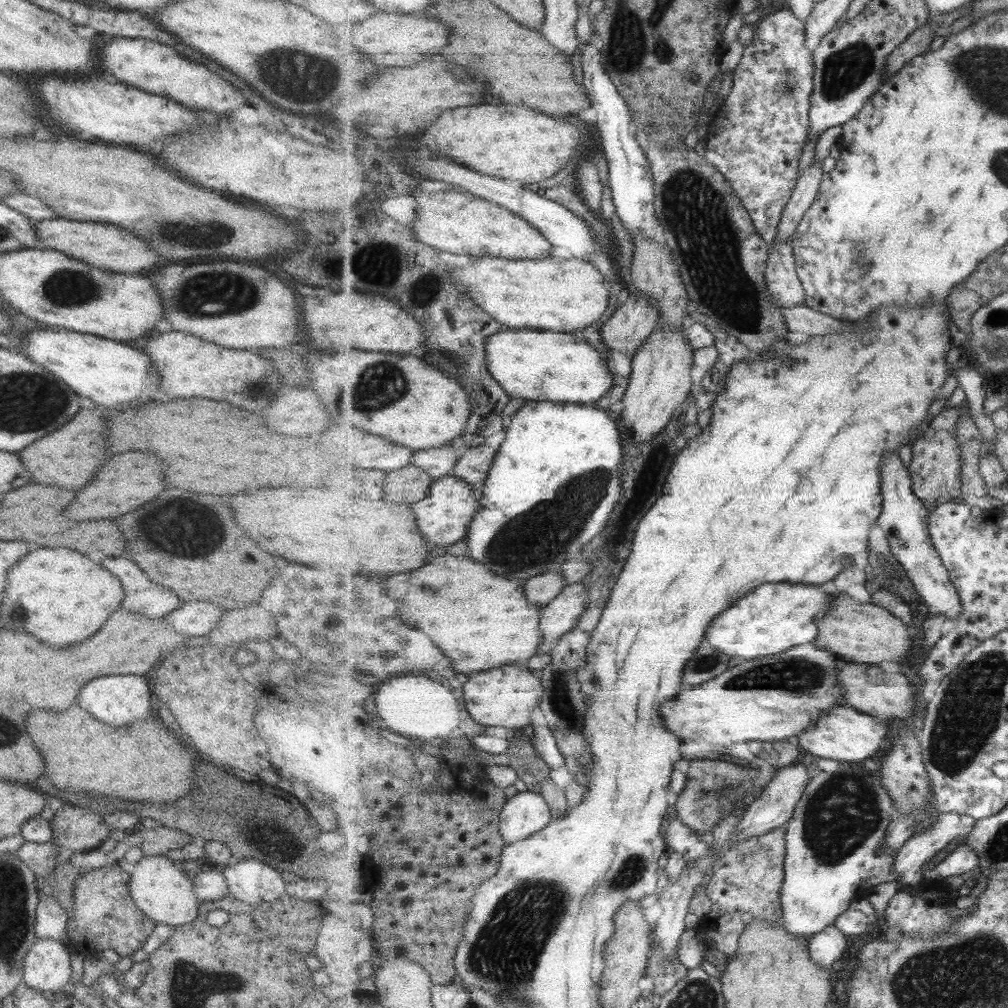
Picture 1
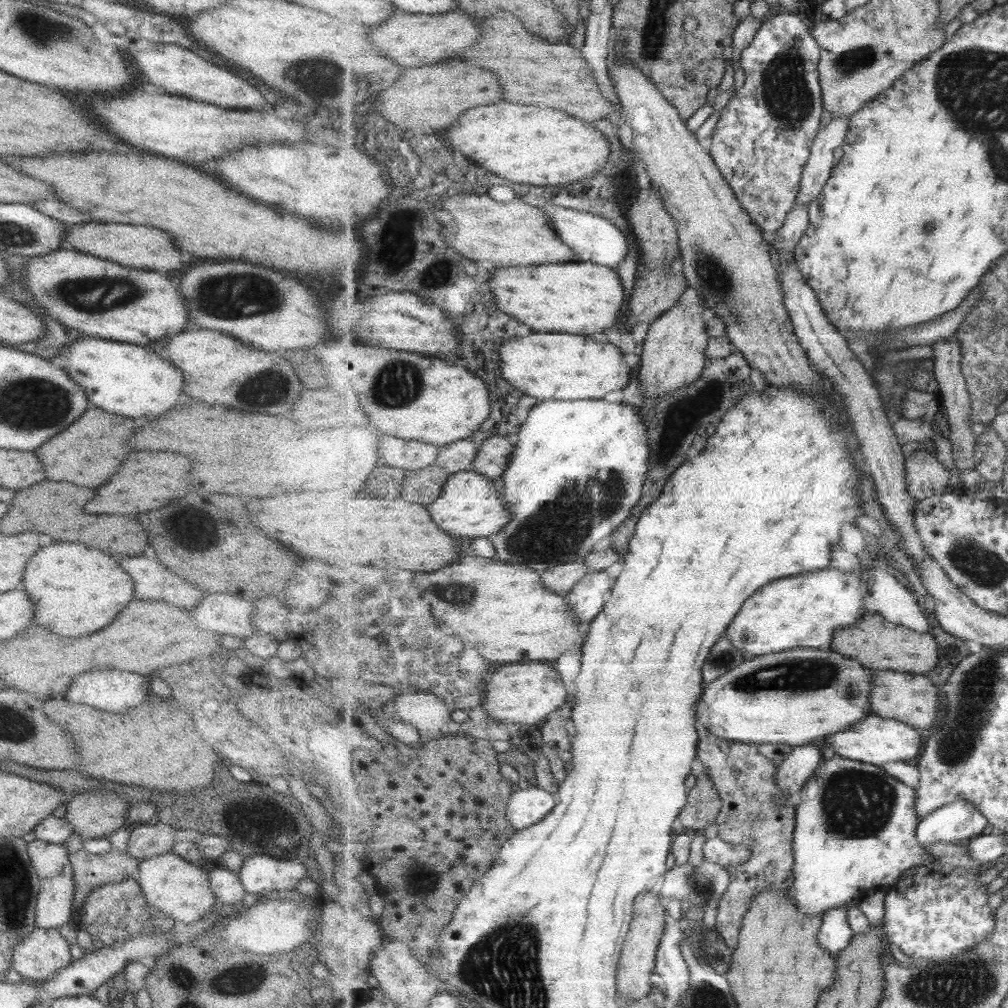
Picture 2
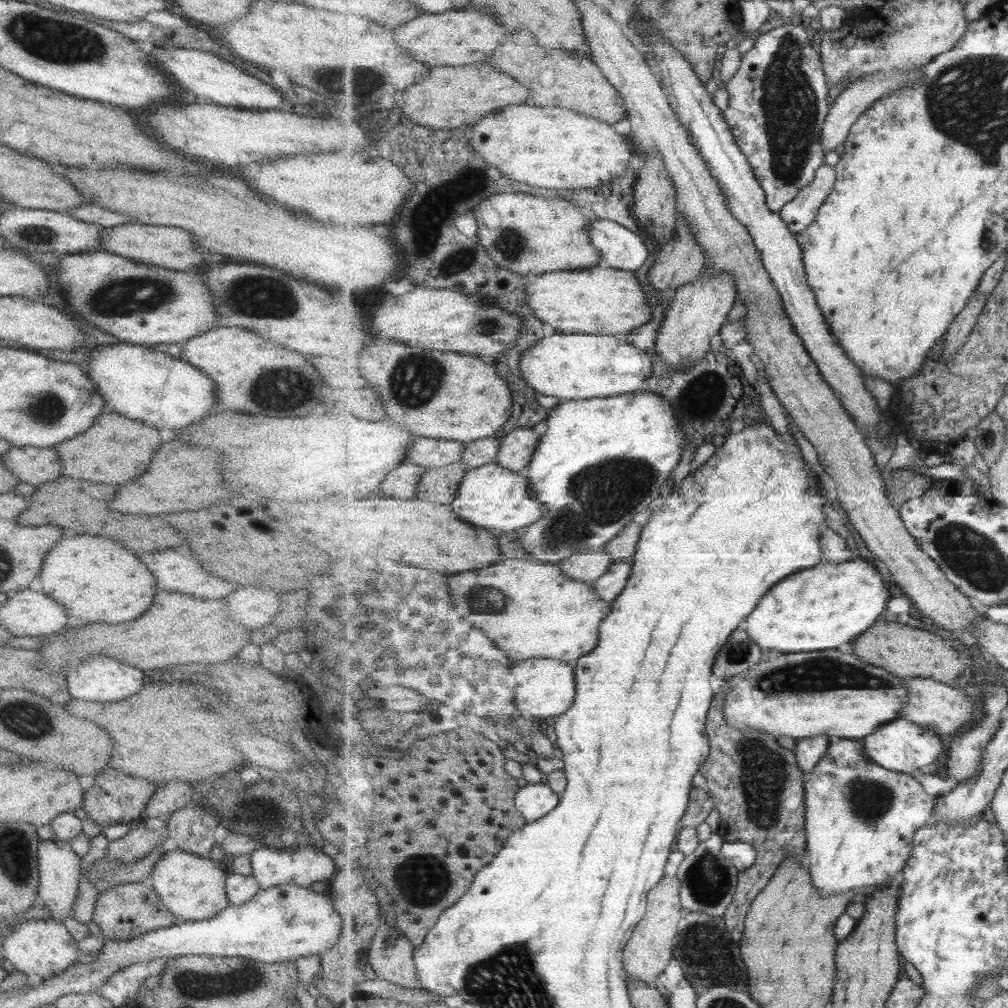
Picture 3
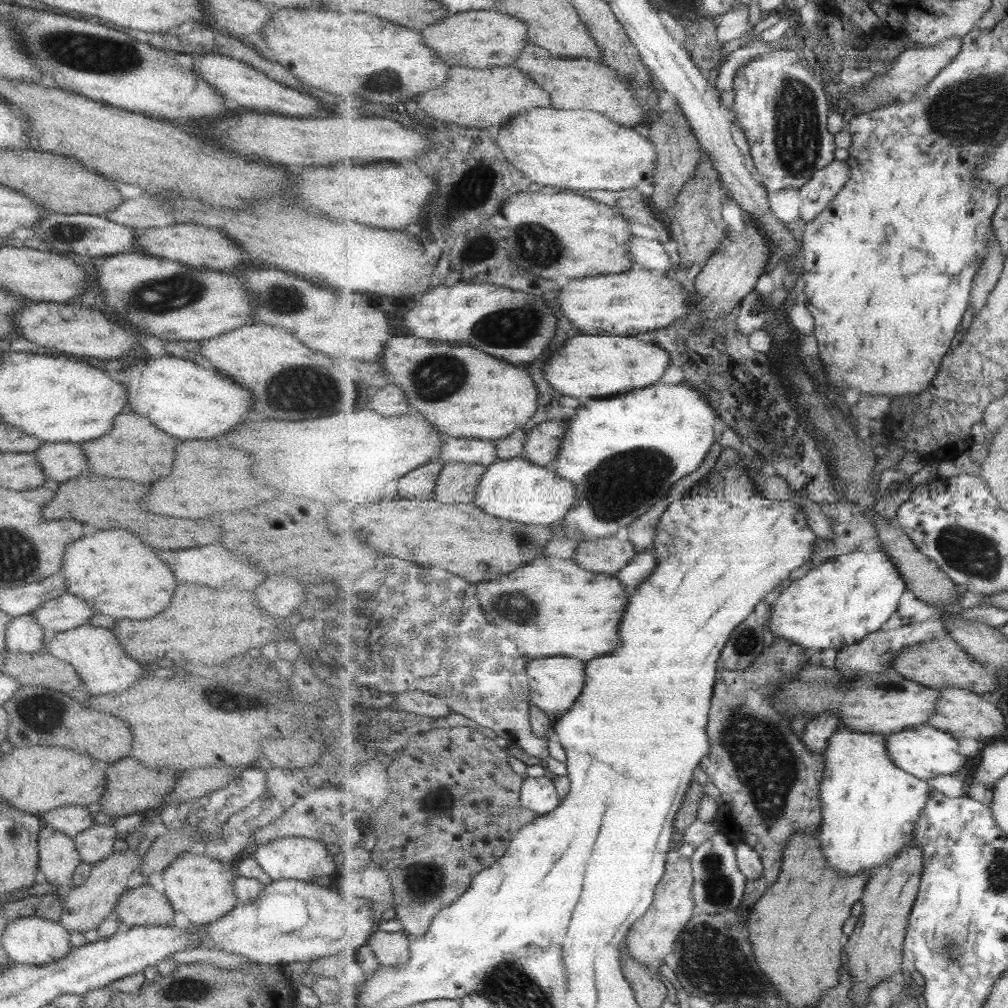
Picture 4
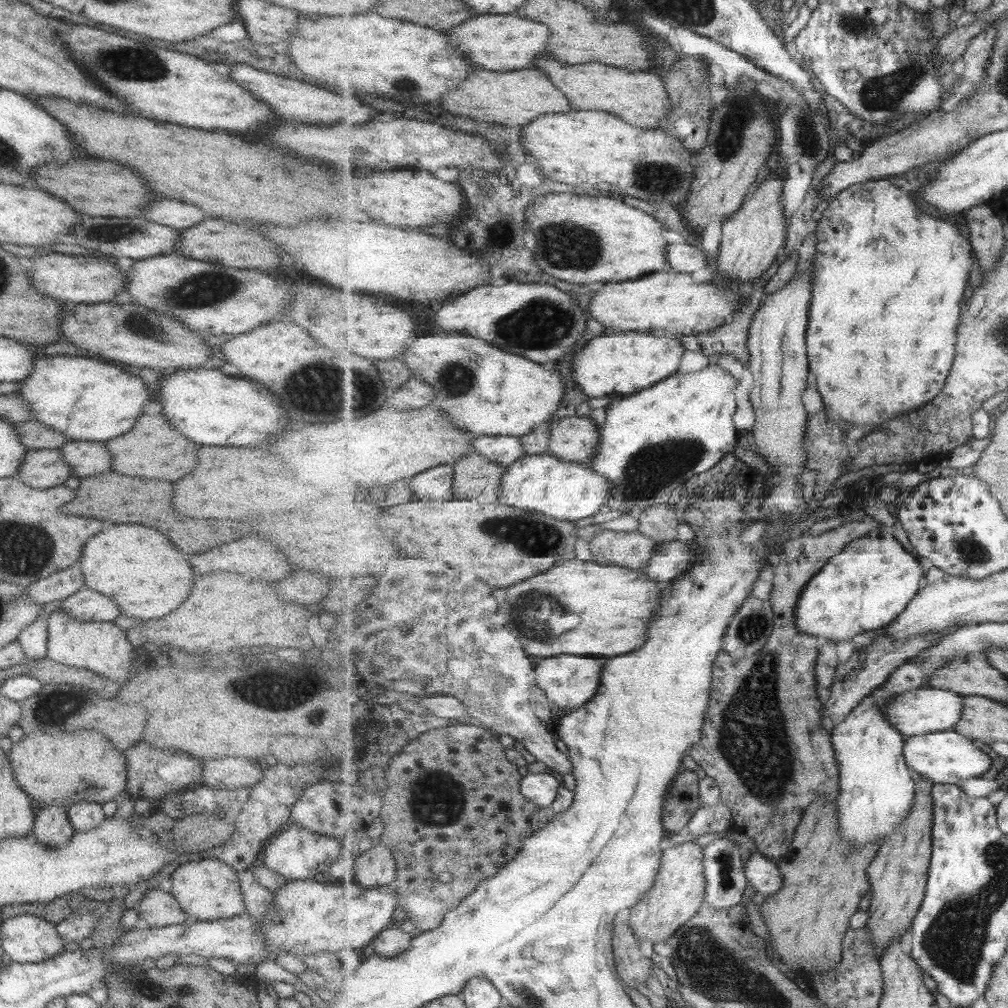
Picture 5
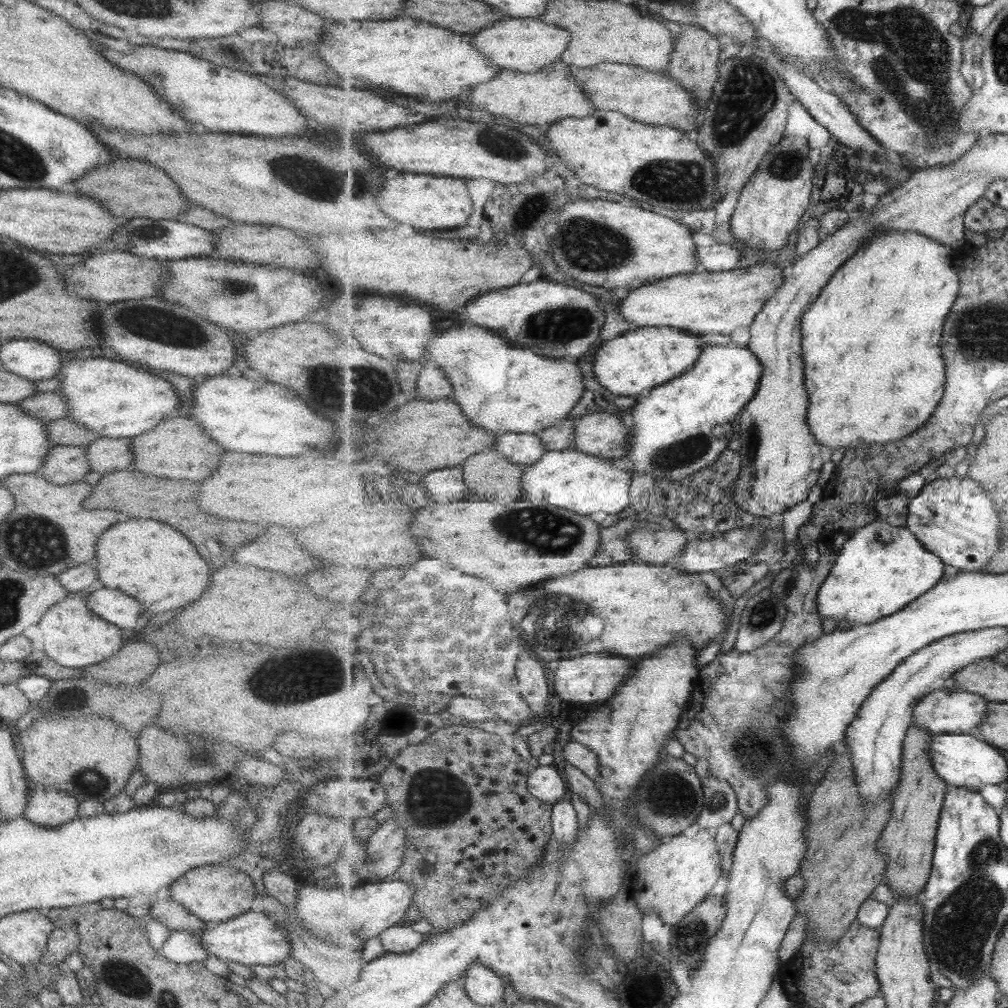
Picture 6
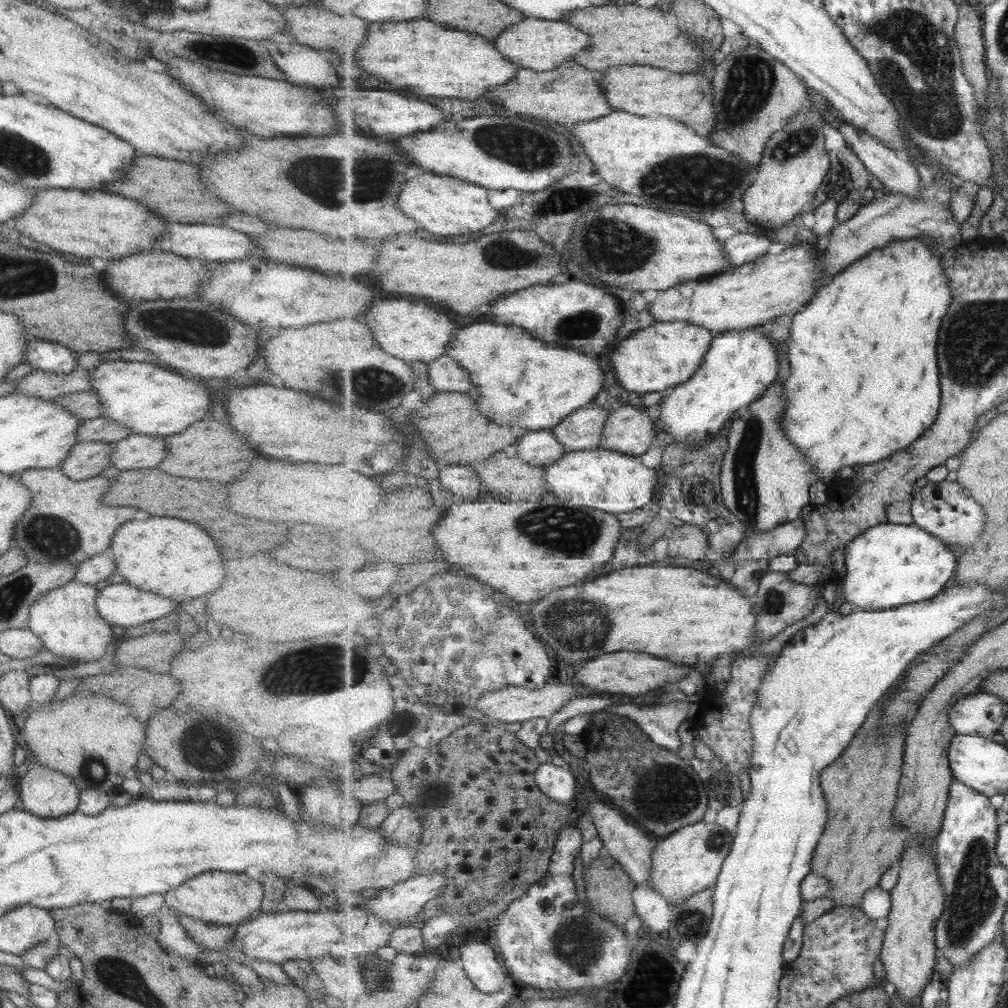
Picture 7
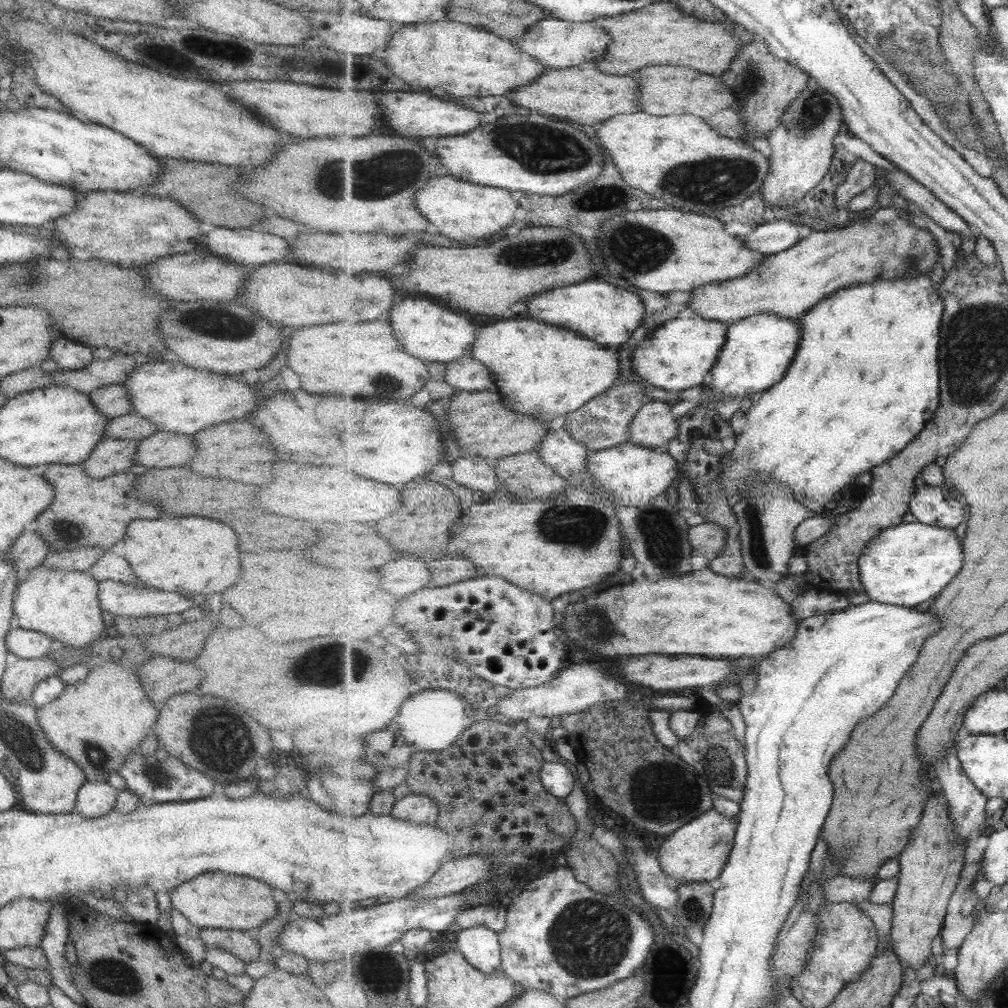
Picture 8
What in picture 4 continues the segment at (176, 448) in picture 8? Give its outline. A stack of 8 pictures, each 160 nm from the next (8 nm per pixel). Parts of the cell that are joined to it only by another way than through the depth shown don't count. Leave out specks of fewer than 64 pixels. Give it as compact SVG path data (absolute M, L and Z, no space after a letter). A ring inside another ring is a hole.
M41 443L32 453L46 478L57 483L86 472L85 457L78 443Z

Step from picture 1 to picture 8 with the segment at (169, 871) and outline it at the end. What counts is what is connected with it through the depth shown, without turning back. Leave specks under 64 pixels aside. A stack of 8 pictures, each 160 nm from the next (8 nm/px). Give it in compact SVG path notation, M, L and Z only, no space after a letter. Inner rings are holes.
M217 871L198 874L169 892L171 912L181 913L191 926L199 929L227 929L245 931L259 926L276 915L276 903L270 886L247 876Z

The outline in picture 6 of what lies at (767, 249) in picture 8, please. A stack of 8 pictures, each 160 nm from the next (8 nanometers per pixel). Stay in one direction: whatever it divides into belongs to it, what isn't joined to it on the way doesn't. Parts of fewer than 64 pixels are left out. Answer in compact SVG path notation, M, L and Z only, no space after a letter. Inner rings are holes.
M694 232L695 257L699 259L697 273L717 273L728 272L735 269L737 262L741 258L741 250L719 244L715 238Z

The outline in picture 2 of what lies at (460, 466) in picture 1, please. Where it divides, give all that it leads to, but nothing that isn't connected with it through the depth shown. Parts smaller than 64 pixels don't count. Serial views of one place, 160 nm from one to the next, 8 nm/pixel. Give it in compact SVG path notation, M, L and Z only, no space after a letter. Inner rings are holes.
M502 435L482 440L471 470L478 471L487 478L500 480L502 474L506 472L515 447L516 442Z

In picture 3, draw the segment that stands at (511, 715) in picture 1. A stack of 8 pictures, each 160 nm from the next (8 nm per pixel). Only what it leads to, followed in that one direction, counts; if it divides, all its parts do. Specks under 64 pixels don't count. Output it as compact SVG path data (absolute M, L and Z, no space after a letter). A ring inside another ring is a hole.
M533 658L520 662L521 666L515 666L513 670L518 682L514 705L519 714L538 722L549 716L559 717L574 705L577 692L574 663L569 664L553 658Z

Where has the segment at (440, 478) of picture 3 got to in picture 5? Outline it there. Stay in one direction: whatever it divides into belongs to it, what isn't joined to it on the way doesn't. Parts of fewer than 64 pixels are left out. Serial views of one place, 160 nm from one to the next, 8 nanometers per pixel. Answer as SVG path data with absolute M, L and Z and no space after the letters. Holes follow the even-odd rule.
M469 454L465 460L458 460L453 464L454 474L454 499L463 500L465 494L469 496L485 496L485 492L493 490L493 482L497 482L503 473L506 473L506 467L491 462L491 459L485 458L482 454Z

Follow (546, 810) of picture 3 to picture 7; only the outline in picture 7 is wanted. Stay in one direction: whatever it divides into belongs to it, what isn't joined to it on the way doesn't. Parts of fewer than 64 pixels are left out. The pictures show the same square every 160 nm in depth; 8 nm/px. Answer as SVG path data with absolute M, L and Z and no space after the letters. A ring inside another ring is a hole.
M551 762L543 763L539 768L536 783L549 798L563 805L568 805L575 798L577 780L574 772L555 766Z

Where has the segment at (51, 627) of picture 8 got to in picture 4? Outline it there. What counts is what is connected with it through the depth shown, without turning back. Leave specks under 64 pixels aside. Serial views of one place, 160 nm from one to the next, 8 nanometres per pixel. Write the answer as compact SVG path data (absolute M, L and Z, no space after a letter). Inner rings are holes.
M88 623L63 632L51 633L46 652L74 668L80 678L81 688L91 696L122 692L148 672L138 661L129 658L116 641L109 628L93 627Z

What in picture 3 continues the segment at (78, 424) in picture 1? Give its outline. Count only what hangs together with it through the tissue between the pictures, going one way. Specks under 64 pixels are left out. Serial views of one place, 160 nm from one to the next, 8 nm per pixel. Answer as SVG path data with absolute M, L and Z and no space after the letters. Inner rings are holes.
M108 410L101 411L86 431L75 434L54 446L61 465L61 476L81 478L105 484L125 484L141 474L153 450L159 446L159 432L141 422L119 416Z

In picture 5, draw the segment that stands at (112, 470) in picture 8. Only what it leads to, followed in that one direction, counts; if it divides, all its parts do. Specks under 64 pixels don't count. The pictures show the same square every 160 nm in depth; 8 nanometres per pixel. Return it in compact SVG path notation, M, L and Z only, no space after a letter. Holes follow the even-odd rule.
M27 449L22 463L12 476L25 486L35 489L63 485L69 476L76 477L63 462L58 449Z

